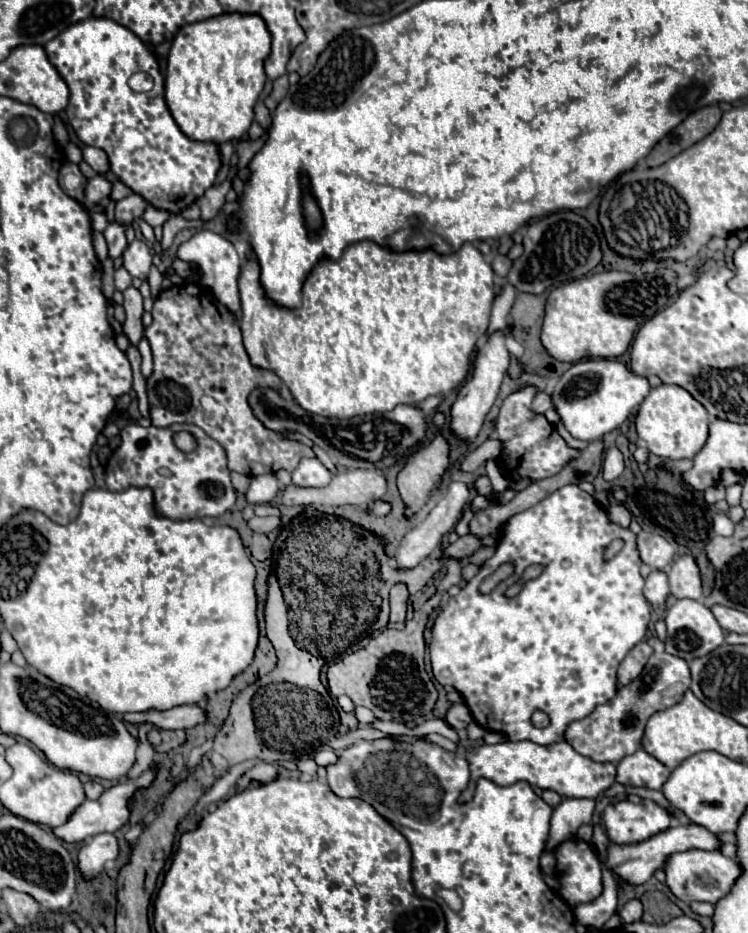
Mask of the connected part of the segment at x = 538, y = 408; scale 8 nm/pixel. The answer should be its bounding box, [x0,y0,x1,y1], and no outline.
[533,391,551,413]

